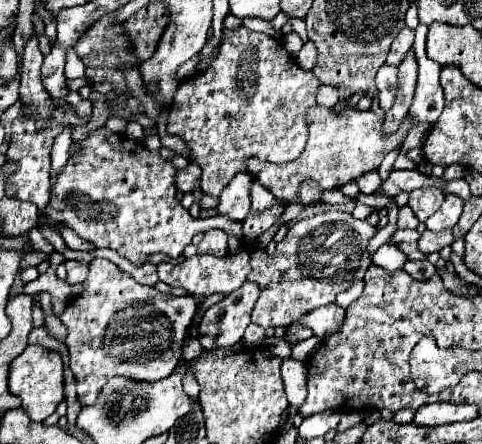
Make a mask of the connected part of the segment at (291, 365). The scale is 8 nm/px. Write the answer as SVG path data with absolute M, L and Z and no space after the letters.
M292 358L282 360L282 378L286 382L288 402L298 408L306 398L306 364Z

